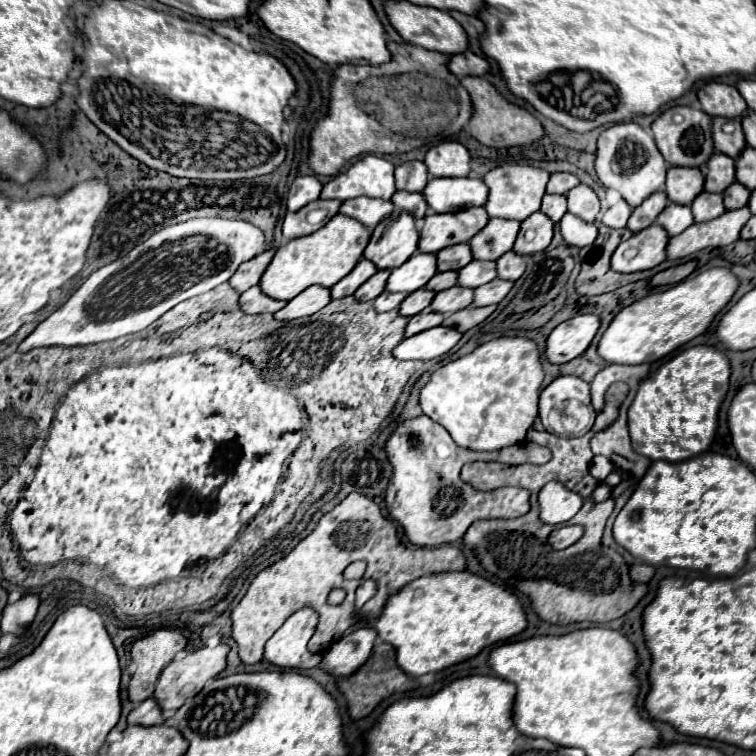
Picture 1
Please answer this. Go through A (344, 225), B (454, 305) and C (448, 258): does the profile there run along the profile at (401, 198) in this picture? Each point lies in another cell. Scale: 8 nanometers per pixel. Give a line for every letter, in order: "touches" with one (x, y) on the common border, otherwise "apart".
A: apart
B: apart
C: apart

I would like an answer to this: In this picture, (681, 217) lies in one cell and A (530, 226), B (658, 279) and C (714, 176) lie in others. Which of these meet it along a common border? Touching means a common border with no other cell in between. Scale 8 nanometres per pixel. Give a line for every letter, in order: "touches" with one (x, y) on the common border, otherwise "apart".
A: apart
B: apart
C: apart

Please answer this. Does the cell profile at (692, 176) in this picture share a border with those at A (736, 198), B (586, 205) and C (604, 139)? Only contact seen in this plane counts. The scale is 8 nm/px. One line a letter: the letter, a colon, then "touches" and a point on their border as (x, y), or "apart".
A: apart
B: apart
C: touches (665, 178)

